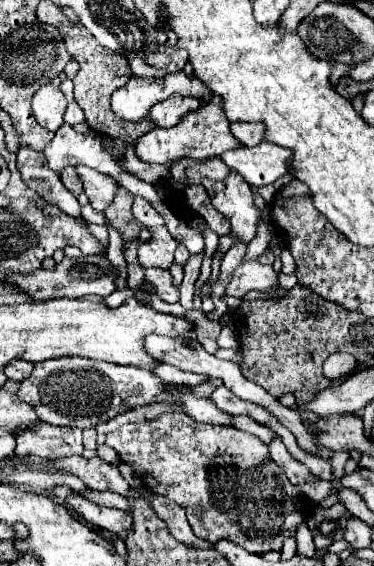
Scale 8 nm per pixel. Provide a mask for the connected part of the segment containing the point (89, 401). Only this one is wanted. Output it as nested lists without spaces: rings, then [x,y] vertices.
[[[58,357],[38,363],[30,377],[20,383],[18,397],[24,403],[32,405],[44,423],[60,427],[90,429],[110,421],[120,413],[150,403],[182,403],[184,413],[198,423],[232,427],[232,415],[218,409],[210,397],[196,397],[190,391],[168,393],[168,383],[164,383],[152,371],[114,365],[106,361],[90,361],[82,357]]]

